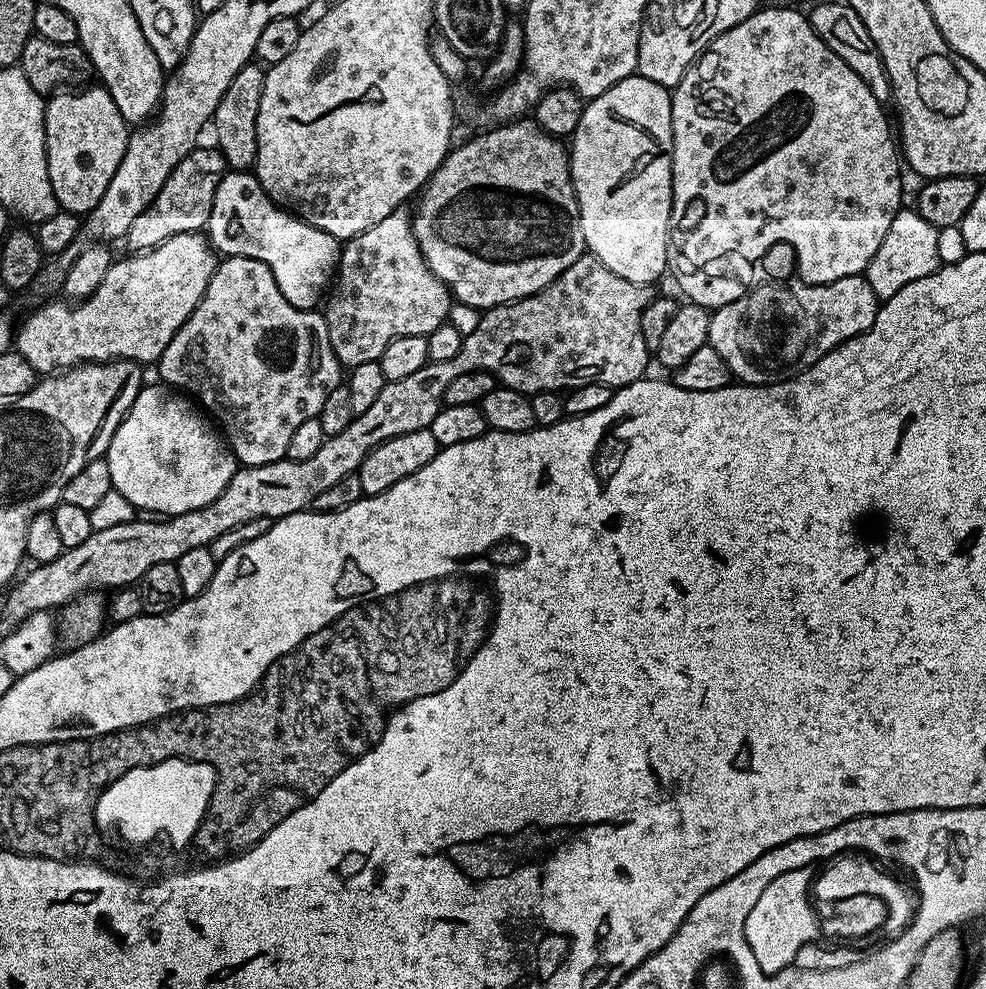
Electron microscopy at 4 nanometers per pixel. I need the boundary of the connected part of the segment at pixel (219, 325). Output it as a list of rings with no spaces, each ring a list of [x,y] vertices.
[[[230,256],[217,263],[204,297],[178,334],[170,338],[158,361],[159,368],[159,379],[165,385],[183,390],[210,413],[233,456],[249,468],[285,459],[294,430],[302,422],[317,419],[326,394],[342,384],[342,365],[330,346],[323,315],[294,307],[282,294],[270,266],[245,256]]]

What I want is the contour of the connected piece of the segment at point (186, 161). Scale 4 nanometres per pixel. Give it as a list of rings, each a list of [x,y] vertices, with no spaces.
[[[197,146],[193,152],[186,154],[186,158],[182,158],[178,166],[174,166],[170,178],[166,178],[162,190],[158,190],[154,202],[146,206],[146,210],[142,210],[138,218],[134,218],[134,226],[130,226],[126,237],[126,244],[132,247],[129,249],[133,253],[142,252],[149,248],[157,248],[159,244],[180,234],[207,229],[218,182],[222,182],[227,171],[228,163],[215,146]]]

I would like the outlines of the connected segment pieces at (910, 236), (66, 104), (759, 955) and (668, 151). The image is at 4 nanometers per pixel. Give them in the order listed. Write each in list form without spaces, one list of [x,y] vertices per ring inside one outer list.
[[[901,207],[900,212],[890,222],[890,230],[886,230],[886,238],[882,238],[882,246],[878,246],[878,254],[874,254],[868,263],[866,279],[874,290],[877,301],[883,302],[894,298],[902,286],[910,286],[910,282],[918,282],[918,278],[926,278],[926,274],[935,272],[941,267],[938,258],[938,234],[935,228],[915,207]]]
[[[103,86],[96,88],[84,88],[81,92],[76,90],[60,90],[47,101],[45,110],[45,150],[48,155],[50,186],[53,187],[54,198],[57,199],[59,207],[65,212],[75,212],[77,214],[87,214],[91,212],[98,202],[102,202],[102,194],[106,194],[106,186],[110,186],[110,178],[114,178],[114,170],[118,170],[118,164],[122,162],[122,156],[126,154],[128,137],[130,135],[130,125],[118,114],[118,106],[114,106],[114,98],[110,98],[108,89]]]
[[[808,864],[798,866],[792,872],[782,870],[772,880],[768,880],[746,912],[742,920],[744,938],[750,938],[754,958],[764,970],[778,970],[792,958],[798,946],[804,946],[822,928],[826,914],[822,914],[820,894],[816,892],[814,884],[820,884],[818,868],[816,874],[810,872]]]
[[[639,74],[626,77],[622,82],[610,86],[593,100],[587,101],[582,114],[582,122],[578,122],[578,130],[570,137],[570,163],[572,165],[572,185],[578,202],[578,210],[582,218],[582,234],[585,249],[606,266],[606,270],[614,270],[618,278],[626,278],[626,282],[639,284],[657,283],[660,275],[669,271],[668,266],[668,234],[672,230],[672,93],[667,88],[658,86],[658,82],[650,82],[650,78],[642,78]]]

